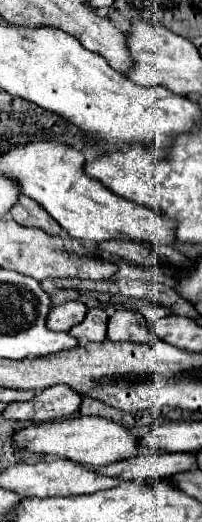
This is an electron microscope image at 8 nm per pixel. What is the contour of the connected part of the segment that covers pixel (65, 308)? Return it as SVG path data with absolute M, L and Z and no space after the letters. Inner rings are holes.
M64 302L60 306L54 306L48 316L48 328L50 330L62 330L68 332L72 326L80 324L86 316L88 308L82 302Z

